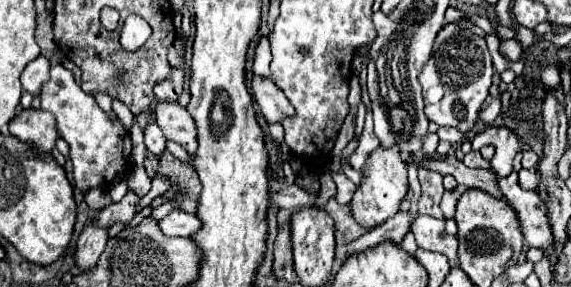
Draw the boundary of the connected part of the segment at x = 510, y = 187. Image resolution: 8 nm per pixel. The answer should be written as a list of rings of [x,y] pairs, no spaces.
[[[517,171],[509,177],[499,179],[499,191],[509,207],[513,207],[525,241],[531,247],[549,249],[551,245],[551,227],[547,221],[547,207],[535,191],[525,191],[519,187]]]

